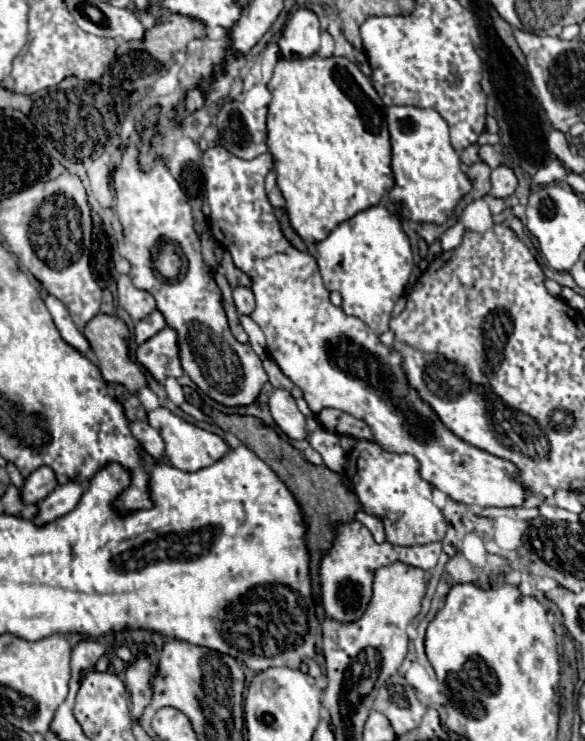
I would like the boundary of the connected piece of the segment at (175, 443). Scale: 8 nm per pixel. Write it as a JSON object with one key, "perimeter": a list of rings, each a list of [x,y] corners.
{"perimeter":[[[157,408],[153,412],[147,414],[149,416],[149,424],[159,430],[161,438],[165,440],[165,454],[169,458],[169,462],[179,468],[179,470],[187,470],[187,472],[195,472],[201,470],[205,466],[211,466],[213,462],[217,462],[221,456],[225,456],[225,452],[229,450],[227,444],[223,442],[221,436],[211,434],[207,430],[201,430],[189,422],[185,422],[183,418],[175,416],[173,412],[169,412],[167,408]]]}

